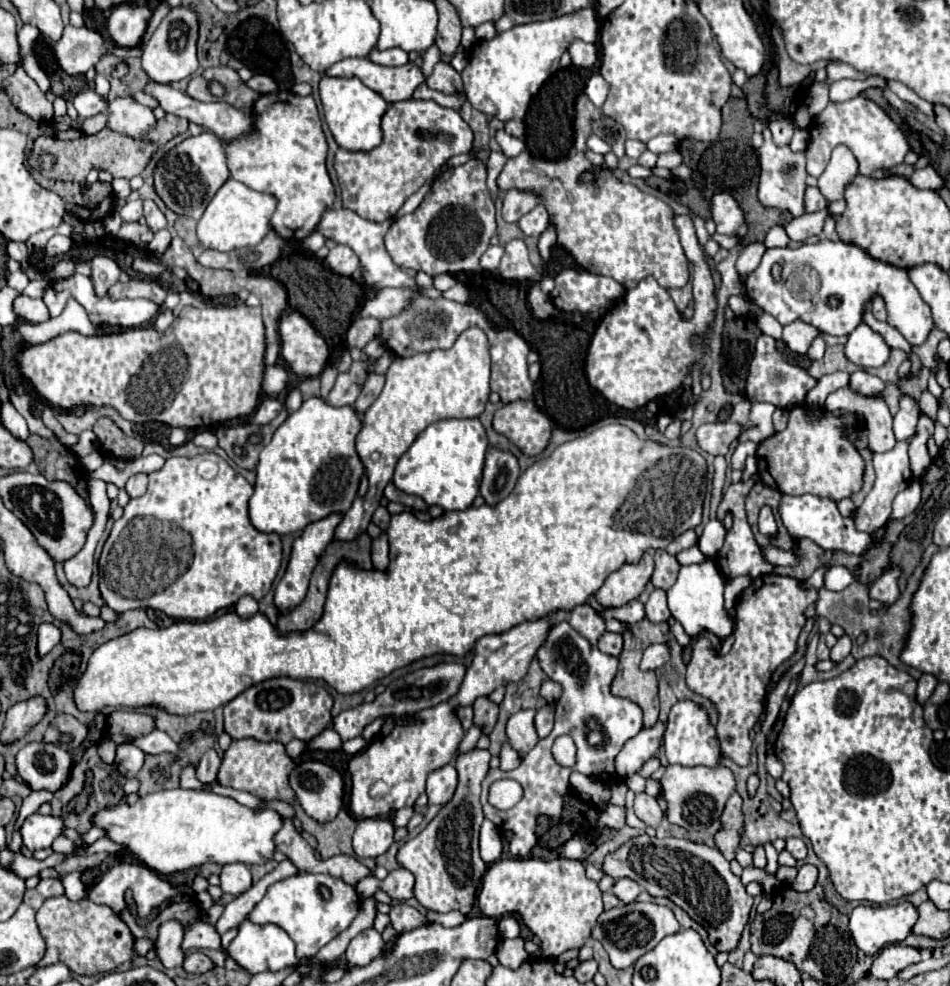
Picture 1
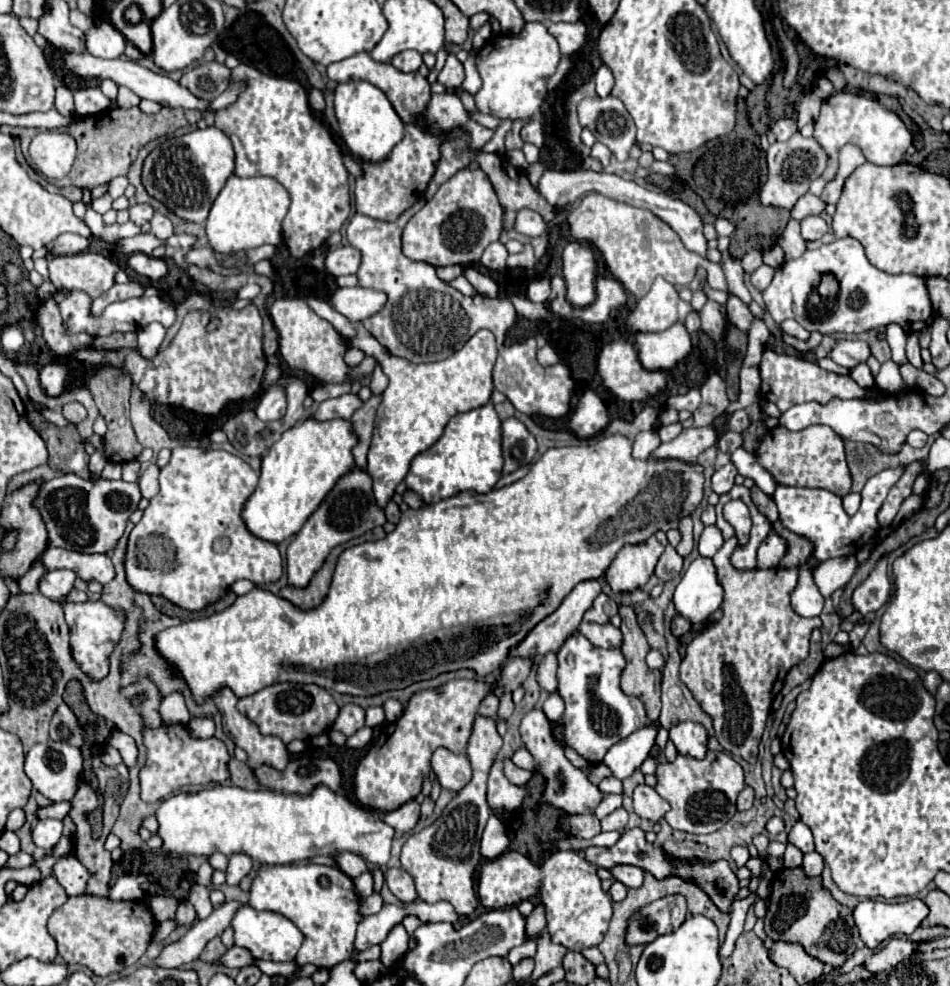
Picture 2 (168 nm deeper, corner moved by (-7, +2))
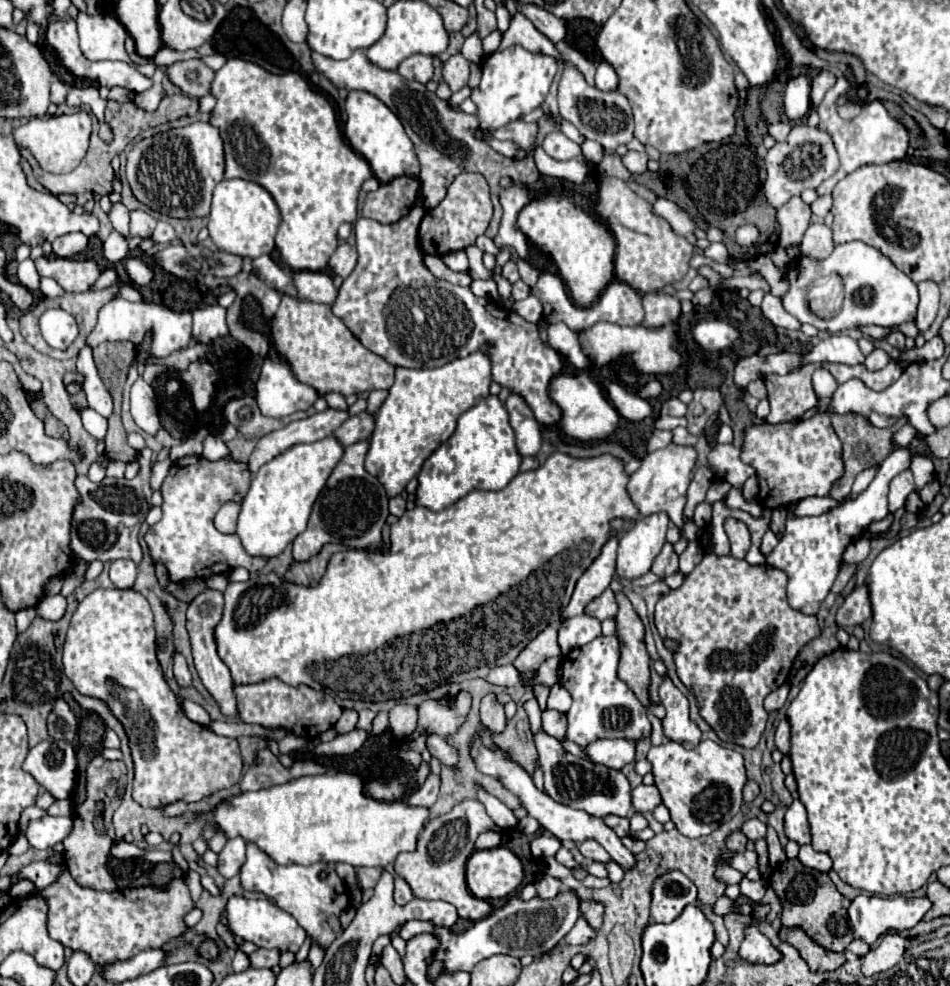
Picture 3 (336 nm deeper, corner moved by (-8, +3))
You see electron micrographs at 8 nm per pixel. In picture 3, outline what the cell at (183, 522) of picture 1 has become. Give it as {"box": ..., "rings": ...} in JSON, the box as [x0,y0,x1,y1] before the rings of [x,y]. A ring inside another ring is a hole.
{"box":[146,456,266,580],"rings":[[[186,456],[172,464],[162,484],[164,516],[146,534],[146,542],[154,560],[166,564],[172,580],[222,574],[238,566],[244,566],[248,572],[256,572],[266,564],[266,558],[254,558],[246,554],[236,534],[218,534],[212,522],[222,502],[228,502],[230,498],[244,498],[250,486],[250,478],[252,476],[246,474],[246,464],[234,460],[210,462],[202,456]]]}

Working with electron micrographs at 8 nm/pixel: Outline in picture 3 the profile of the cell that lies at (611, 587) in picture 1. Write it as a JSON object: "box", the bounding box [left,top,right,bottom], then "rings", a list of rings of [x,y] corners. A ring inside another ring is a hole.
{"box":[616,512,670,580],"rings":[[[658,512],[638,520],[632,528],[626,530],[618,546],[616,572],[620,578],[634,580],[650,570],[658,550],[662,550],[666,542],[668,520],[670,518],[666,512]]]}

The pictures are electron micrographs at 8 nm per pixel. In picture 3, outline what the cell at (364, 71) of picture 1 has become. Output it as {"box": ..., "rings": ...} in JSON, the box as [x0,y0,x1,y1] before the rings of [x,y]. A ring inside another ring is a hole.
{"box":[312,50,540,238],"rings":[[[354,50],[354,54],[346,60],[332,60],[332,58],[326,58],[318,52],[312,52],[312,62],[314,62],[316,72],[322,72],[336,88],[364,90],[368,94],[374,94],[400,118],[400,122],[406,128],[406,134],[410,136],[410,140],[414,144],[416,156],[422,164],[420,188],[424,194],[424,208],[426,210],[436,208],[444,200],[448,186],[452,184],[452,180],[458,174],[462,174],[462,172],[484,174],[484,178],[490,184],[492,204],[494,204],[494,214],[492,214],[490,226],[486,230],[486,236],[494,238],[494,234],[498,232],[498,222],[502,218],[502,208],[498,202],[498,194],[500,194],[498,180],[502,176],[520,178],[520,182],[534,182],[540,178],[540,172],[534,164],[532,150],[528,150],[526,158],[522,158],[520,162],[516,158],[504,158],[496,152],[496,162],[494,162],[494,150],[486,142],[482,142],[480,138],[474,138],[468,132],[470,128],[478,128],[476,116],[464,114],[460,110],[452,110],[448,106],[448,102],[440,100],[434,92],[426,90],[426,86],[420,82],[410,82],[410,80],[402,78],[398,72],[390,72],[390,70],[382,70],[382,68],[374,66],[372,62],[368,62],[364,50]]]}

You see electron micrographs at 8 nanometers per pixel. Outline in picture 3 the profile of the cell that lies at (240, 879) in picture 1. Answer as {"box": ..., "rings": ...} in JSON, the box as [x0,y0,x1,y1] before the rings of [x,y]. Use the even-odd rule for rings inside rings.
{"box":[218,836,246,878],"rings":[[[240,836],[230,838],[222,848],[222,852],[218,854],[218,872],[224,878],[236,876],[240,872],[244,856],[246,856],[246,842]]]}

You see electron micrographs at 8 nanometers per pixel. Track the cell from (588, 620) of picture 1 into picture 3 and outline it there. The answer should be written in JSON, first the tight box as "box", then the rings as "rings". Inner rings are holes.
{"box":[586,588,618,620],"rings":[[[606,588],[600,596],[596,596],[594,600],[590,600],[586,604],[586,614],[594,616],[598,620],[606,620],[606,618],[614,618],[618,606],[614,600],[614,592],[610,588]]]}

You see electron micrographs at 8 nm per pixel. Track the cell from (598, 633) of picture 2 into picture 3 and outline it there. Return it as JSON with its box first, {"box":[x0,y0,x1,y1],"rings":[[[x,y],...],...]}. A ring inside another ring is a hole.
{"box":[558,614,600,654],"rings":[[[580,614],[580,616],[574,616],[574,618],[560,622],[558,642],[560,642],[564,654],[592,642],[598,636],[600,636],[600,620],[594,616]]]}

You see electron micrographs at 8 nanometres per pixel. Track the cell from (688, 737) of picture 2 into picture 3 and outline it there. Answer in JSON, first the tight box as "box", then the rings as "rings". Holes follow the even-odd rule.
{"box":[658,680,702,748],"rings":[[[664,680],[660,684],[658,696],[666,708],[666,716],[662,718],[664,734],[670,740],[674,740],[686,748],[698,746],[702,732],[698,730],[698,726],[688,716],[686,696],[672,684],[672,680]]]}

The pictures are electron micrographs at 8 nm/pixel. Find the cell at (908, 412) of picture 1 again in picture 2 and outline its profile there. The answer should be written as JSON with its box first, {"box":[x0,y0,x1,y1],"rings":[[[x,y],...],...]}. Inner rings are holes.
{"box":[885,323,907,365],"rings":[[[889,323],[885,325],[885,339],[893,351],[893,361],[897,365],[905,365],[907,363],[907,357],[905,357],[905,341],[907,341],[907,335],[905,331],[901,329],[901,325],[897,323]]]}

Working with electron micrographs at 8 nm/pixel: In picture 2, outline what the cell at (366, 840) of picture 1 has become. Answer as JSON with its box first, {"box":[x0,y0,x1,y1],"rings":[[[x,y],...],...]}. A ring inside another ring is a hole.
{"box":[381,801,419,839],"rings":[[[409,801],[409,803],[401,805],[399,809],[395,809],[391,813],[385,813],[381,817],[381,821],[395,829],[395,839],[397,839],[397,837],[409,833],[417,825],[417,821],[419,821],[419,803]]]}

